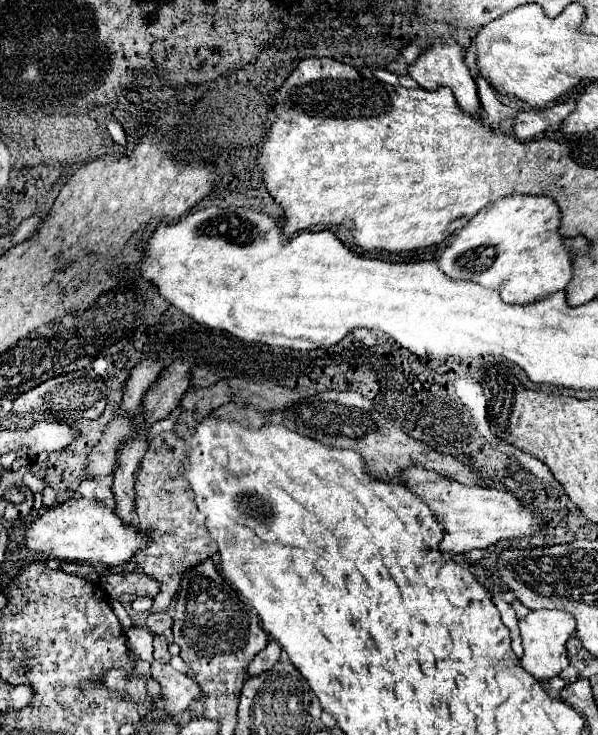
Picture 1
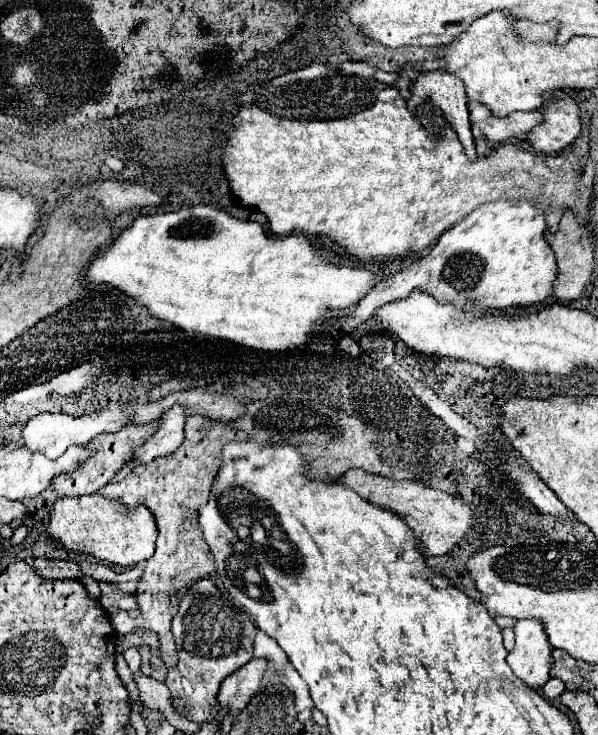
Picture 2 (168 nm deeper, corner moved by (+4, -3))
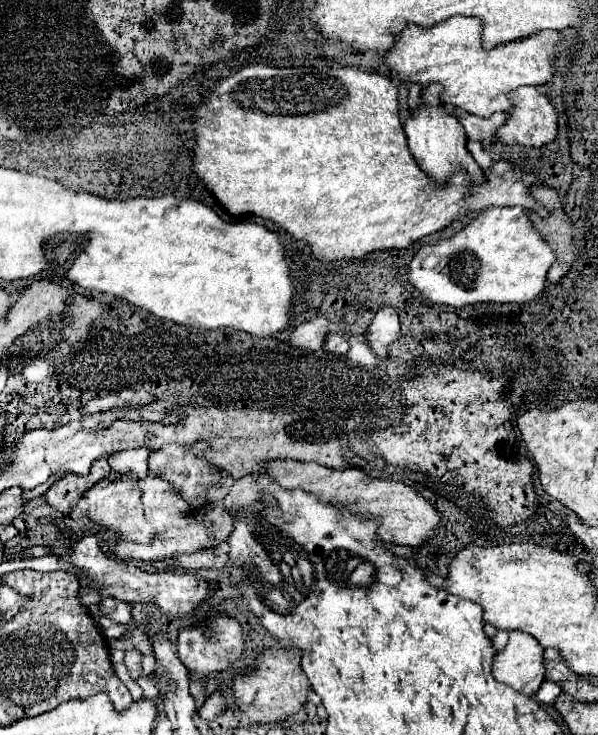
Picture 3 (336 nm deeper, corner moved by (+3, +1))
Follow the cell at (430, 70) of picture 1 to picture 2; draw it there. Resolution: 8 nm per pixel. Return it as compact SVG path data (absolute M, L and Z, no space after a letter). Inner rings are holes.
M423 71L413 83L413 97L409 99L409 109L421 107L425 101L431 101L439 107L445 119L453 125L459 135L459 141L465 147L465 153L473 159L475 153L475 139L471 139L469 129L469 109L465 97L465 83L459 77L453 77L445 71Z

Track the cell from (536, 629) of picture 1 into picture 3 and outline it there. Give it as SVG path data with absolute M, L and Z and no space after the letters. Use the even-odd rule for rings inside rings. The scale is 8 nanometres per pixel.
M512 631L504 651L494 655L492 673L500 683L510 685L518 693L534 697L544 681L542 647L534 637L522 631Z

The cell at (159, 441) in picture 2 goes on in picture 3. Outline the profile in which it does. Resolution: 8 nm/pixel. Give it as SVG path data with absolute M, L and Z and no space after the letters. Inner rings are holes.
M138 447L138 449L130 449L130 451L120 451L108 457L110 467L120 473L136 473L138 477L146 475L146 455L148 455L148 447Z

